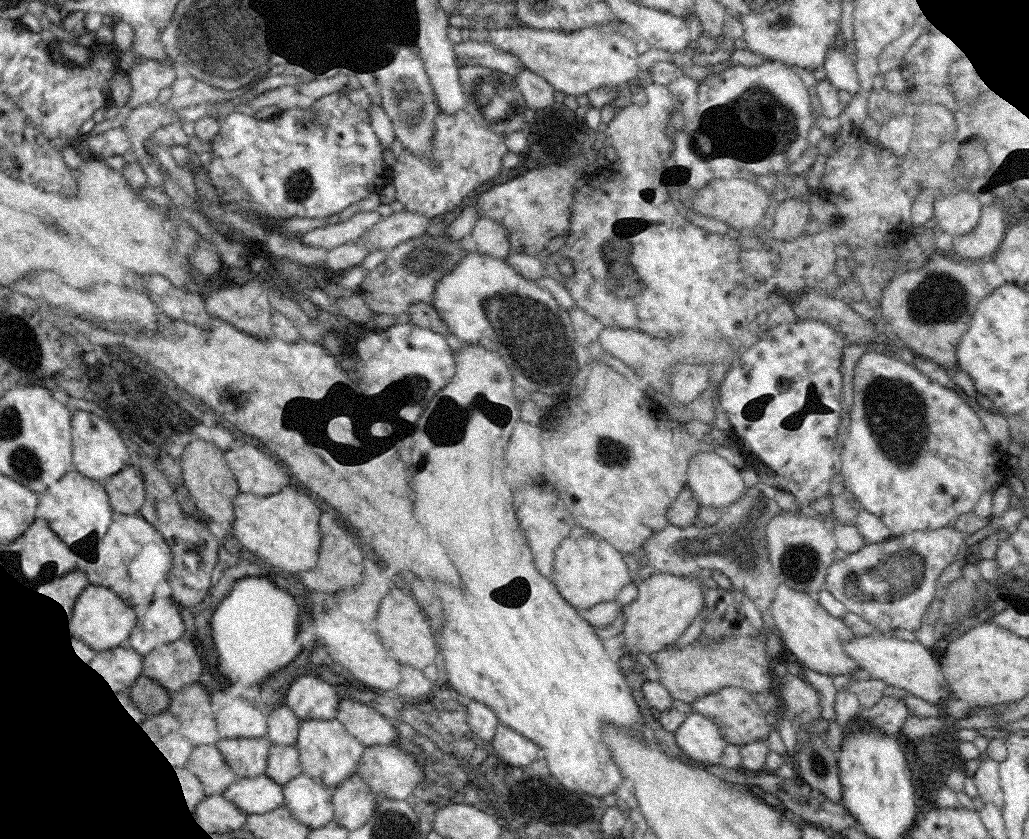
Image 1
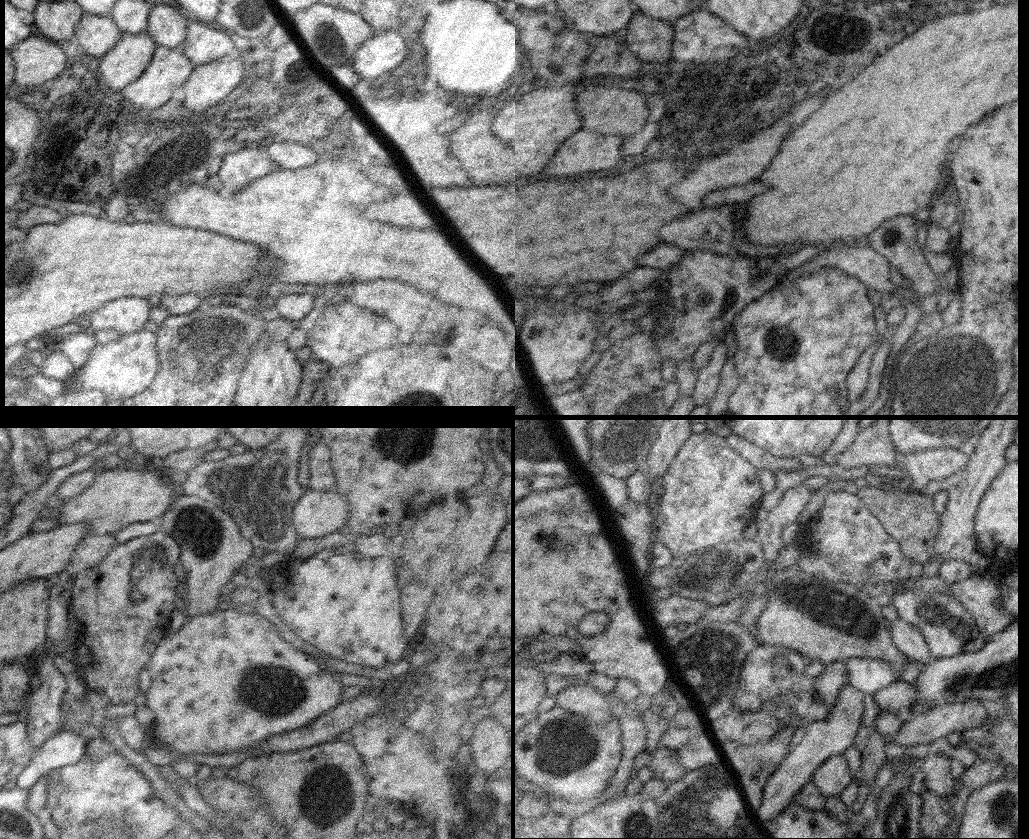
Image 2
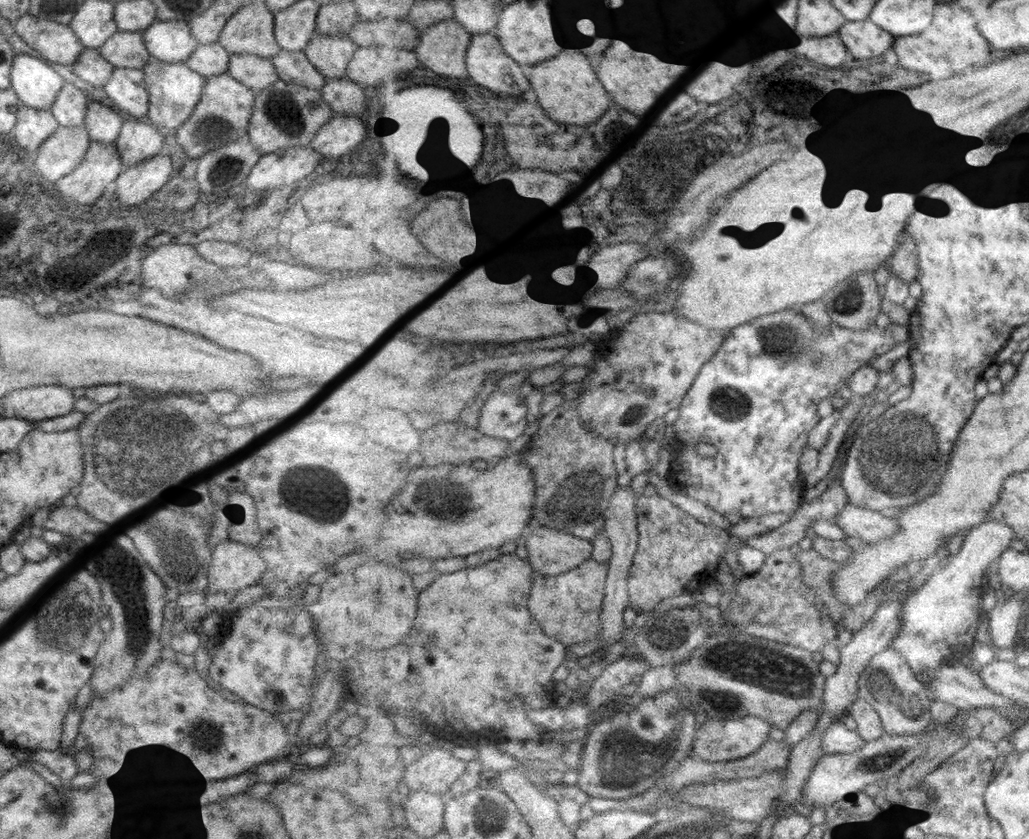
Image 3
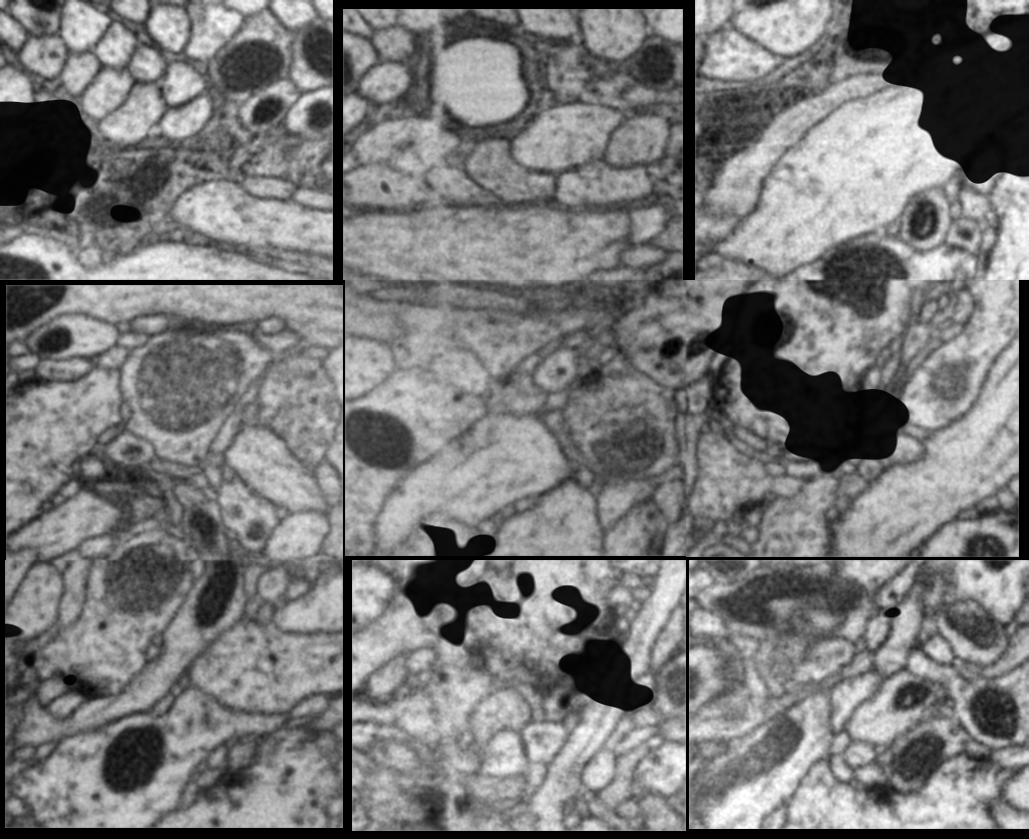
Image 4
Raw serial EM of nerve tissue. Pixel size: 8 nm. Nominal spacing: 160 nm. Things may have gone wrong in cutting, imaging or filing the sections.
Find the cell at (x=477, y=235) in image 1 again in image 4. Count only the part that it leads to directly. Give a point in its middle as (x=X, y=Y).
(x=619, y=496)

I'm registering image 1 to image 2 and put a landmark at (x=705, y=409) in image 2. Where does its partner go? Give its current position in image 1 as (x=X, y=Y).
(x=389, y=211)

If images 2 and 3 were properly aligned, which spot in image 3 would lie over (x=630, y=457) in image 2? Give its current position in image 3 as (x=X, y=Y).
(x=594, y=507)

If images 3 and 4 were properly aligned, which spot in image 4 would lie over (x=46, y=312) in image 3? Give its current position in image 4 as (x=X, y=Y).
(x=90, y=245)

